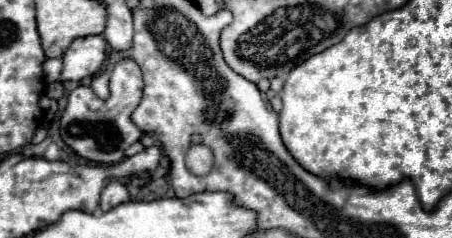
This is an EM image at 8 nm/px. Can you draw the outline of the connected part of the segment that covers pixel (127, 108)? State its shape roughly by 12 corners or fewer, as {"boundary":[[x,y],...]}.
{"boundary":[[119,61],[109,99],[73,89],[63,141],[97,165],[123,161],[143,133],[131,121],[143,73]]}

